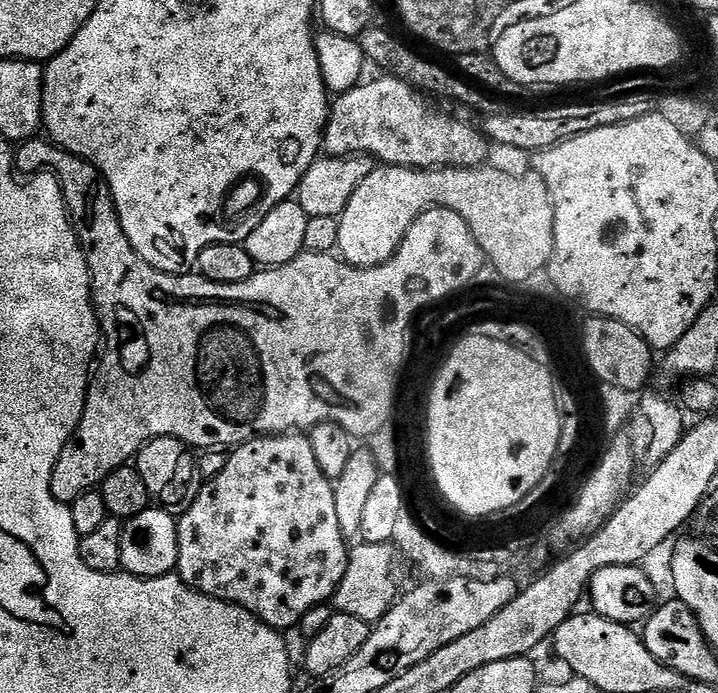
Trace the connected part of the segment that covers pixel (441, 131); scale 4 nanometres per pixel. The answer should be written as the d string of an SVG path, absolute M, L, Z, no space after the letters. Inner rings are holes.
M384 74L379 77L381 80L368 80L356 85L348 92L344 92L337 95L335 99L331 101L330 111L328 114L328 124L324 127L324 143L322 145L323 151L327 153L329 157L351 157L357 154L361 156L369 156L372 160L379 162L384 166L391 166L393 168L479 168L488 160L488 152L490 147L490 141L487 136L479 127L471 128L468 124L463 124L460 120L455 120L452 116L447 116L444 112L439 112L434 105L433 101L429 99L427 95L421 94L412 85L402 82L398 78Z

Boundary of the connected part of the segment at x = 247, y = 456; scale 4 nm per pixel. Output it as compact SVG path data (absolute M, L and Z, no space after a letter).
M269 434L257 436L255 440L247 440L244 444L237 444L228 452L226 466L222 466L220 473L205 479L200 485L198 498L194 498L194 506L178 517L178 556L175 571L180 581L190 586L196 592L237 604L246 609L250 614L257 616L264 624L269 624L274 629L295 629L300 620L310 609L319 604L328 604L336 595L336 588L348 569L349 541L344 539L342 526L338 526L338 514L334 511L333 481L322 474L318 461L314 458L314 449L311 448L307 435L304 434Z

